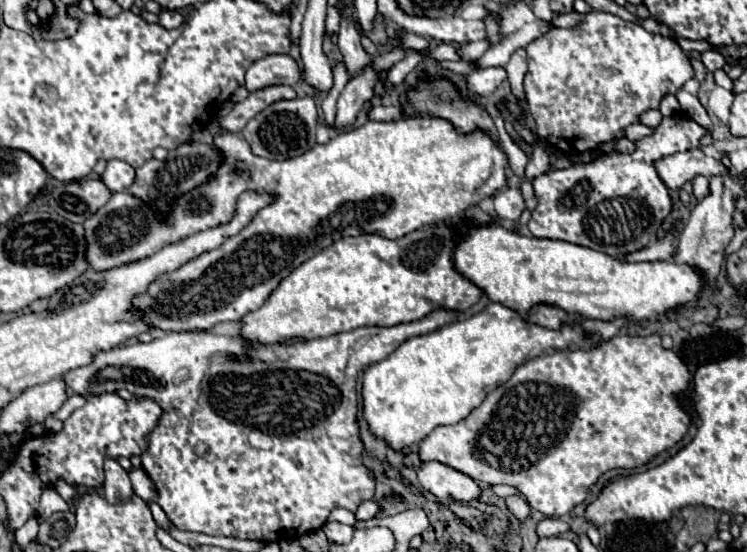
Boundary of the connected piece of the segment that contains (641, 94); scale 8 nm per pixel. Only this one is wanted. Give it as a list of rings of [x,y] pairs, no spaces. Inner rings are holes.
[[[591,11],[585,15],[585,21],[579,23],[577,27],[573,29],[551,29],[547,35],[535,39],[533,43],[527,45],[527,61],[529,61],[529,71],[525,75],[525,95],[527,95],[527,101],[529,101],[529,109],[533,113],[533,119],[537,123],[537,135],[547,141],[549,145],[553,145],[555,149],[567,153],[567,155],[579,155],[583,151],[593,151],[597,149],[601,143],[609,141],[609,139],[619,139],[623,135],[623,129],[631,123],[637,123],[639,121],[639,113],[647,111],[647,109],[657,109],[659,107],[659,101],[667,95],[667,93],[675,93],[679,87],[683,87],[683,83],[693,75],[693,67],[691,67],[691,61],[689,61],[689,55],[679,47],[679,43],[673,39],[673,37],[663,37],[663,35],[657,35],[657,33],[649,33],[645,31],[641,25],[637,23],[629,23],[629,21],[623,21],[621,17],[617,15],[611,15],[611,13],[599,13],[599,11]]]

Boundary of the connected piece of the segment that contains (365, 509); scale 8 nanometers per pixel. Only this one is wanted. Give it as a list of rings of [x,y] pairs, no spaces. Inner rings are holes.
[[[367,501],[367,503],[359,505],[359,509],[357,509],[355,515],[357,515],[357,519],[373,519],[377,515],[377,511],[379,511],[377,503],[375,501]]]

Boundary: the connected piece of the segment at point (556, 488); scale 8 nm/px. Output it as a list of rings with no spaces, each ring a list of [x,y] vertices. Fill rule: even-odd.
[[[617,335],[609,341],[603,341],[595,347],[587,347],[587,349],[565,349],[565,351],[555,351],[555,353],[545,353],[541,357],[535,357],[527,363],[523,363],[515,373],[513,377],[499,385],[495,391],[491,391],[485,401],[467,417],[463,419],[461,423],[457,425],[441,425],[441,427],[435,427],[419,445],[419,455],[423,461],[439,461],[443,465],[449,465],[469,477],[473,477],[475,481],[485,481],[489,485],[495,485],[495,483],[505,483],[505,485],[511,485],[515,487],[517,491],[521,491],[527,499],[527,503],[541,511],[543,515],[547,517],[561,517],[565,513],[569,513],[577,503],[581,503],[585,497],[587,497],[587,491],[589,487],[597,481],[599,473],[605,473],[609,469],[617,469],[617,467],[625,467],[625,469],[631,469],[631,467],[639,467],[643,463],[647,463],[651,457],[655,457],[657,453],[673,447],[689,429],[691,425],[691,417],[685,409],[685,395],[689,391],[689,383],[691,383],[691,375],[685,367],[685,363],[673,353],[673,351],[667,351],[663,349],[661,345],[661,337],[659,335],[649,335],[649,337],[641,337],[641,335]]]

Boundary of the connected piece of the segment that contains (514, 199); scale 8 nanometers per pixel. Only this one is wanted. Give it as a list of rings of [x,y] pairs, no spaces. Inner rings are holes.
[[[503,189],[495,195],[495,213],[501,221],[517,221],[525,209],[523,195],[519,189]]]

